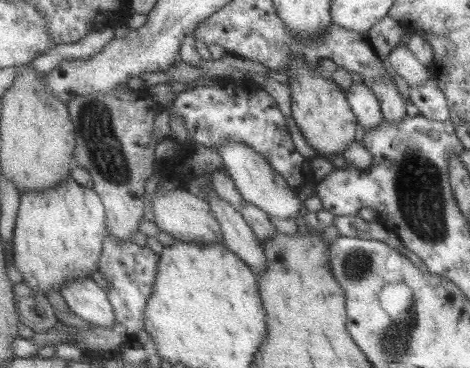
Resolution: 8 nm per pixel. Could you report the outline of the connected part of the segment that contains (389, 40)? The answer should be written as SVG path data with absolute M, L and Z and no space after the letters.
M386 16L380 23L373 27L372 31L369 31L367 36L373 49L379 55L380 60L383 61L389 58L389 53L395 49L395 47L402 44L401 37L406 33L406 30L399 21Z

